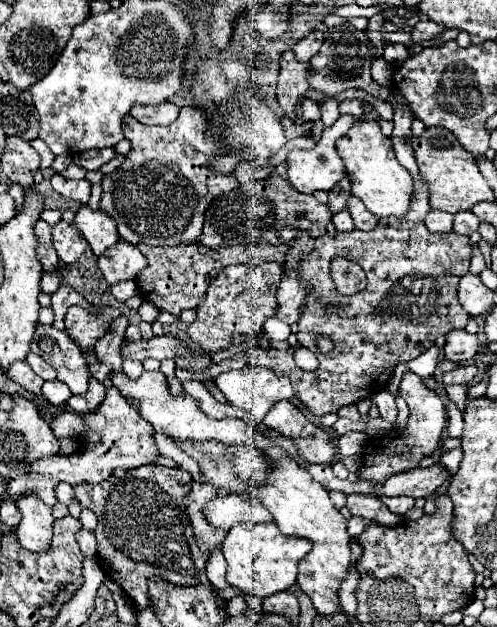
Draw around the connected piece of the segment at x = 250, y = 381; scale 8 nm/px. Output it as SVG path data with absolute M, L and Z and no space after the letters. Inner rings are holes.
M243 366L239 370L227 370L227 372L221 372L217 378L215 378L215 386L225 394L225 398L249 412L255 416L255 424L261 424L265 414L269 412L269 408L273 404L277 404L279 400L291 400L295 396L295 390L291 386L291 380L283 374L277 374L277 372L271 372L269 368L263 368L263 366Z

